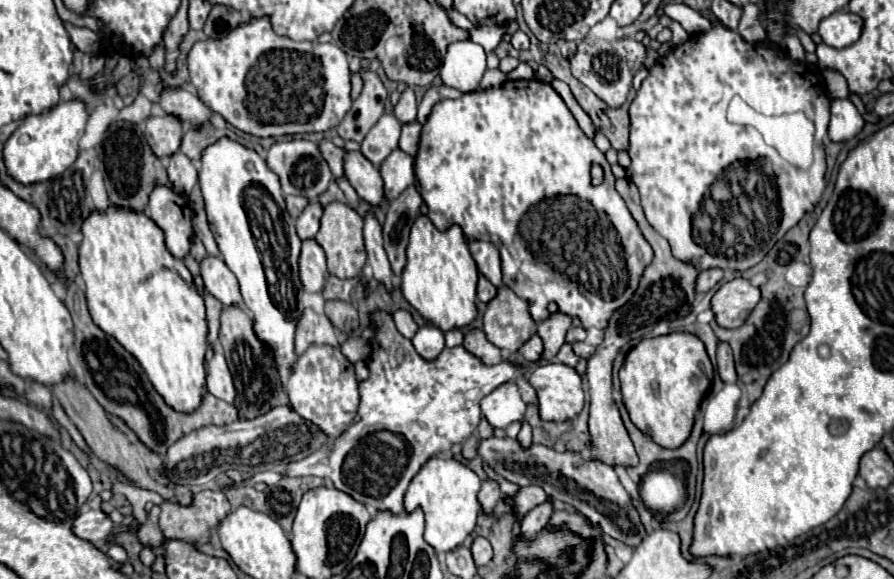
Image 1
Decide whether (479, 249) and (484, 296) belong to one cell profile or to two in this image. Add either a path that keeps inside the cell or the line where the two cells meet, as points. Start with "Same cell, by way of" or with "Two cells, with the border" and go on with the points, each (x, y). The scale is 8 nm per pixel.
Two cells, with the border (479, 274), (482, 274), (485, 278), (488, 278), (490, 280), (490, 283), (492, 283), (492, 285), (495, 285), (497, 288)

